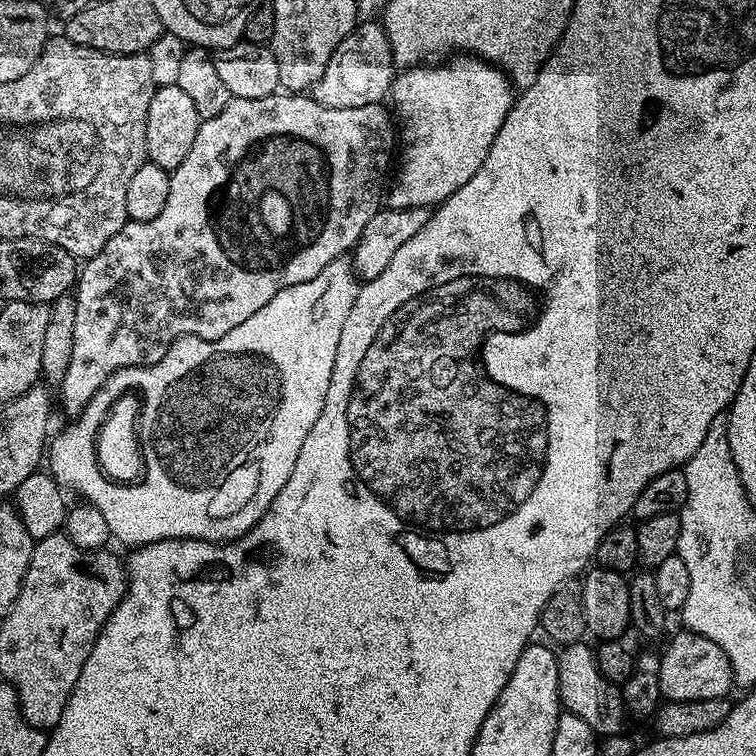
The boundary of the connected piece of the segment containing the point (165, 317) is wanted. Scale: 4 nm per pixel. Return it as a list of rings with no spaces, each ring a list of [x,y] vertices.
[[[273,94],[266,98],[238,98],[234,96],[232,101],[222,109],[222,114],[214,114],[214,118],[201,120],[198,134],[194,134],[194,146],[190,146],[190,154],[186,154],[186,159],[182,162],[182,166],[178,166],[170,174],[170,194],[166,197],[166,206],[162,206],[162,214],[158,214],[158,218],[150,218],[150,222],[129,220],[127,224],[122,226],[122,230],[118,230],[118,234],[114,234],[114,238],[110,238],[110,242],[106,242],[106,246],[102,246],[102,250],[98,250],[98,254],[94,254],[79,269],[74,289],[74,299],[77,308],[74,323],[74,350],[71,355],[69,370],[66,371],[66,376],[58,387],[58,393],[60,393],[58,404],[59,407],[60,404],[64,407],[64,412],[68,415],[68,418],[79,416],[80,411],[90,402],[90,398],[94,398],[97,390],[118,370],[123,368],[146,368],[149,364],[158,363],[166,354],[166,350],[170,350],[170,346],[175,340],[179,340],[181,336],[197,336],[203,340],[217,340],[222,338],[222,334],[230,334],[230,330],[234,330],[234,326],[242,326],[242,322],[246,322],[246,318],[250,318],[250,314],[258,314],[258,310],[262,310],[262,306],[266,306],[266,302],[270,302],[270,298],[274,298],[274,294],[278,294],[278,290],[286,290],[290,286],[298,286],[298,282],[310,282],[310,278],[314,278],[314,274],[322,274],[322,270],[326,270],[326,266],[330,266],[330,262],[341,259],[345,253],[355,248],[356,243],[360,240],[362,230],[366,230],[366,222],[370,222],[370,218],[374,218],[374,214],[380,211],[382,207],[382,197],[386,192],[384,175],[388,172],[388,147],[391,144],[393,147],[394,120],[390,115],[389,109],[383,103],[371,104],[370,106],[354,106],[350,110],[338,110],[330,106],[322,106],[308,94]]]

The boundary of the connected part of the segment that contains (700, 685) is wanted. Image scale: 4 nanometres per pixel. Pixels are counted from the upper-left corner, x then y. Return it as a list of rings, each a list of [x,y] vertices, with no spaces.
[[[680,630],[680,633],[665,646],[660,657],[660,694],[665,701],[677,700],[709,700],[725,699],[728,691],[734,688],[732,667],[718,642],[710,642],[710,638],[702,638],[702,634]]]

